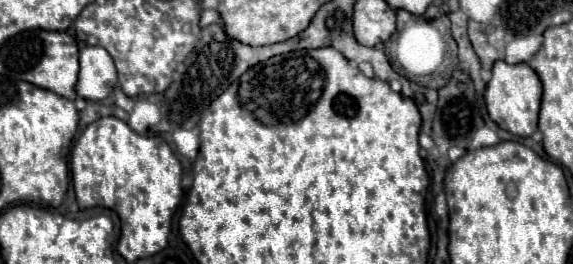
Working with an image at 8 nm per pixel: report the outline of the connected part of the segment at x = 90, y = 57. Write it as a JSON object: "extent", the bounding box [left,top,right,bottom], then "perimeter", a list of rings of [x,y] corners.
{"extent":[77,46,117,100],"perimeter":[[[85,46],[79,52],[77,94],[85,100],[105,100],[117,84],[117,70],[109,52],[101,46]]]}

